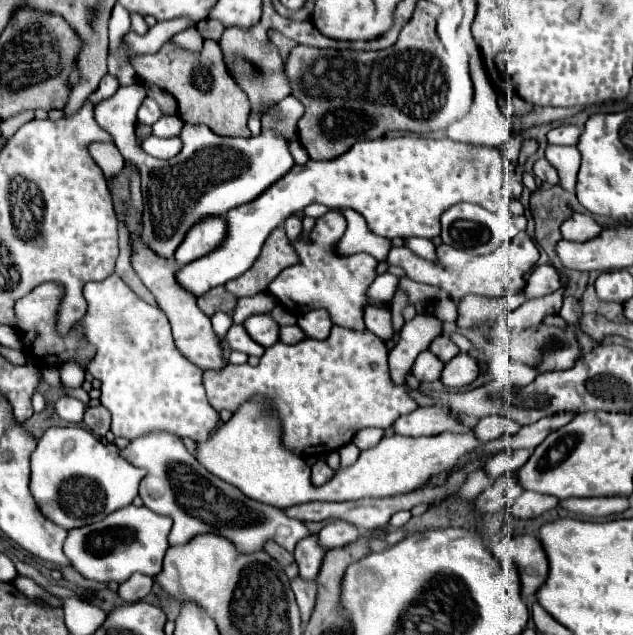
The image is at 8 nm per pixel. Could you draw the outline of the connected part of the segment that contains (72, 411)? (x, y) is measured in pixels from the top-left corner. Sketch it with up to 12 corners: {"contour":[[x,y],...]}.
{"contour":[[72,396],[56,402],[56,414],[66,422],[82,422],[84,406]]}

